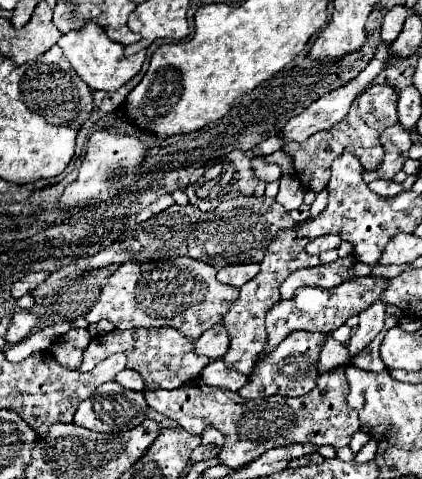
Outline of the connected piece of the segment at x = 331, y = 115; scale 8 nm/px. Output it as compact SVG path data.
M381 43L379 49L377 49L377 53L375 53L375 59L359 73L357 79L353 79L351 83L347 83L347 85L343 85L343 87L339 87L339 89L335 89L335 91L323 95L321 99L317 99L315 103L311 103L301 115L289 119L287 125L285 125L283 131L281 131L283 141L285 141L285 143L289 143L289 141L301 143L301 141L305 141L309 135L313 135L313 133L317 133L317 131L327 131L329 127L333 127L335 123L339 123L339 121L347 115L347 111L349 111L349 107L351 107L351 101L353 101L361 91L365 91L365 89L369 87L369 83L373 81L375 75L379 75L379 73L385 69L385 59L387 59L387 57L389 57L389 47L387 47L385 43Z

